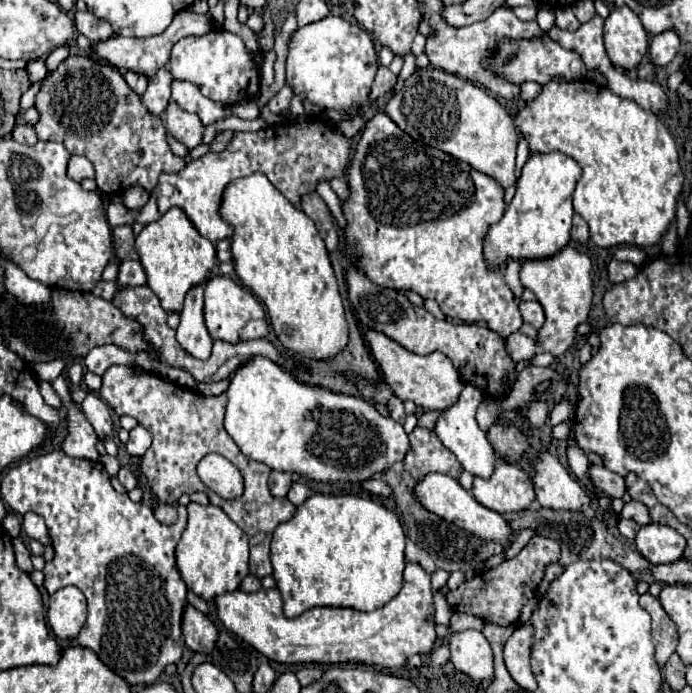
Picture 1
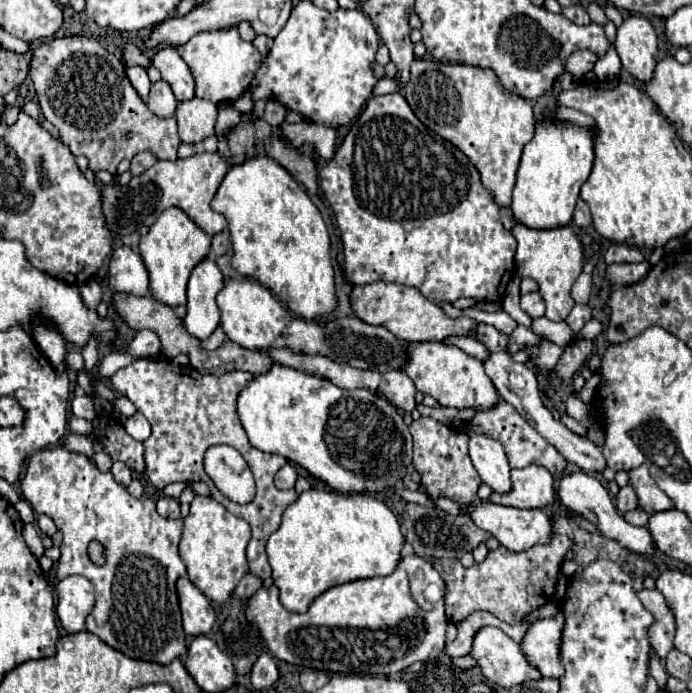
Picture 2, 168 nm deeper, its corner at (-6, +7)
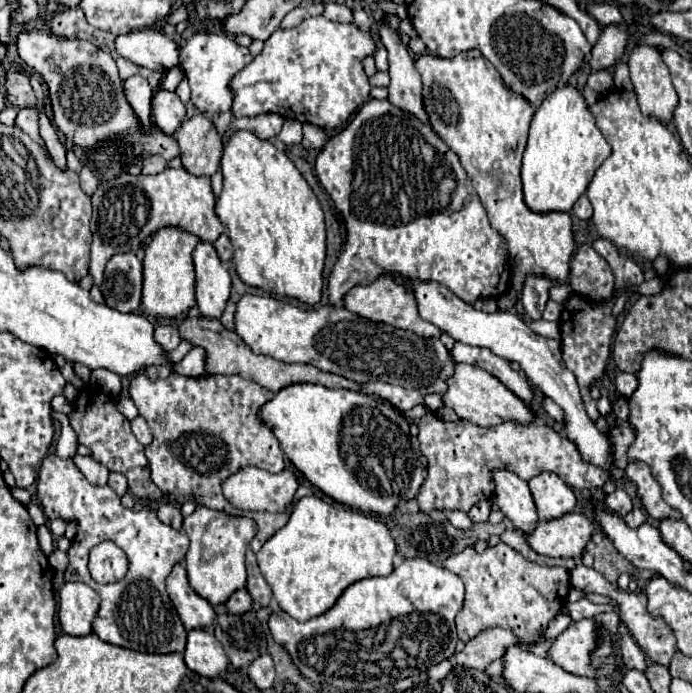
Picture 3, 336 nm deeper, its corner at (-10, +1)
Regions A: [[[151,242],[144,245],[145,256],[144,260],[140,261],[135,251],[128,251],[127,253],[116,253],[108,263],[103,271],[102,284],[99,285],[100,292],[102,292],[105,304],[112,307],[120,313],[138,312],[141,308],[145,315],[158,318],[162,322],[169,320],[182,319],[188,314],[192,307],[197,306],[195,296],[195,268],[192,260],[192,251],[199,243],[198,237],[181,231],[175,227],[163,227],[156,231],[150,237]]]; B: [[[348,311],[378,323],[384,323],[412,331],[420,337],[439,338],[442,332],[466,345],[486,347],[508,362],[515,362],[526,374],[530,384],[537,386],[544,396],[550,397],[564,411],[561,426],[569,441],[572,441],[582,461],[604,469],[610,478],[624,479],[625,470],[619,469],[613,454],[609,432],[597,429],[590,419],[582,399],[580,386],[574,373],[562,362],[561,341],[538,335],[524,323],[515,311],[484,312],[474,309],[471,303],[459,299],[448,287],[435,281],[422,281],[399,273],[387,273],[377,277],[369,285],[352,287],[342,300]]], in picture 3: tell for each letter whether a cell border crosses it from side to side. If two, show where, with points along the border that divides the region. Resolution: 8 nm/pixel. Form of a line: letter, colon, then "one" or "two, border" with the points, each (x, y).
A: two, border (141, 261), (141, 284), (140, 307)
B: two, border (386, 275), (401, 284), (413, 296), (417, 312), (437, 326), (441, 332)

